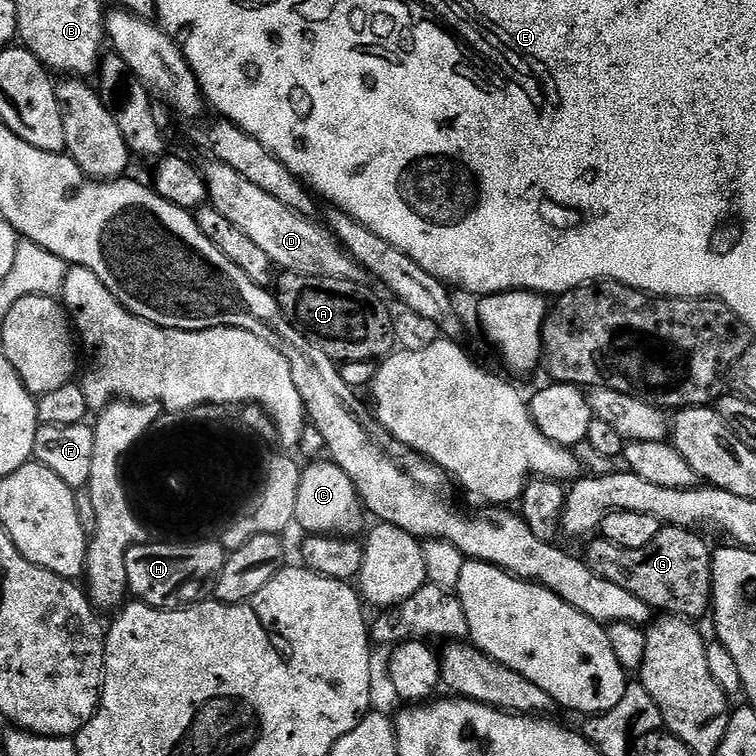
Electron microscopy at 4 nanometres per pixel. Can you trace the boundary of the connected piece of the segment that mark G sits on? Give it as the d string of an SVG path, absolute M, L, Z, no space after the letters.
M661 527L658 538L641 546L638 550L615 548L613 544L596 538L588 548L586 562L602 578L630 590L634 598L642 598L653 610L660 614L683 616L685 620L699 621L699 616L709 615L712 607L712 553L713 549L699 536L699 531L690 528Z

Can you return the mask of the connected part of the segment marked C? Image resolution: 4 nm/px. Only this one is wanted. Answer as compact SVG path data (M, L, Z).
M321 458L311 461L301 471L298 482L298 503L294 505L295 523L301 524L305 533L313 536L359 537L365 531L364 516L366 509L356 493L354 482L350 482L350 474L342 470L332 460Z

